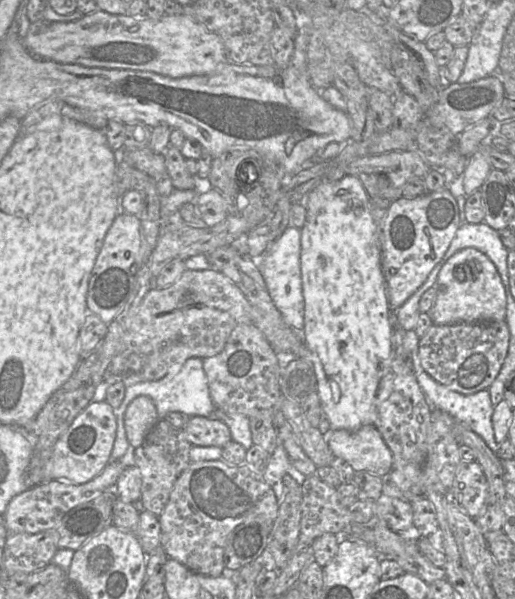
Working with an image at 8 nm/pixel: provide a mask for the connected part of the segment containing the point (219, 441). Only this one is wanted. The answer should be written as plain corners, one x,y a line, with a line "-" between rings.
192,416
182,430
185,439
194,446
223,448
232,441
229,427
213,416

